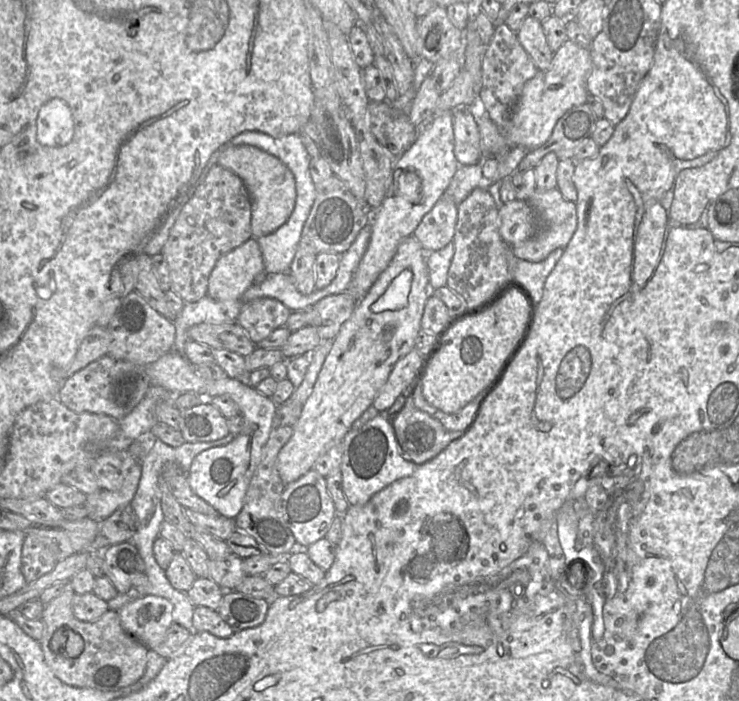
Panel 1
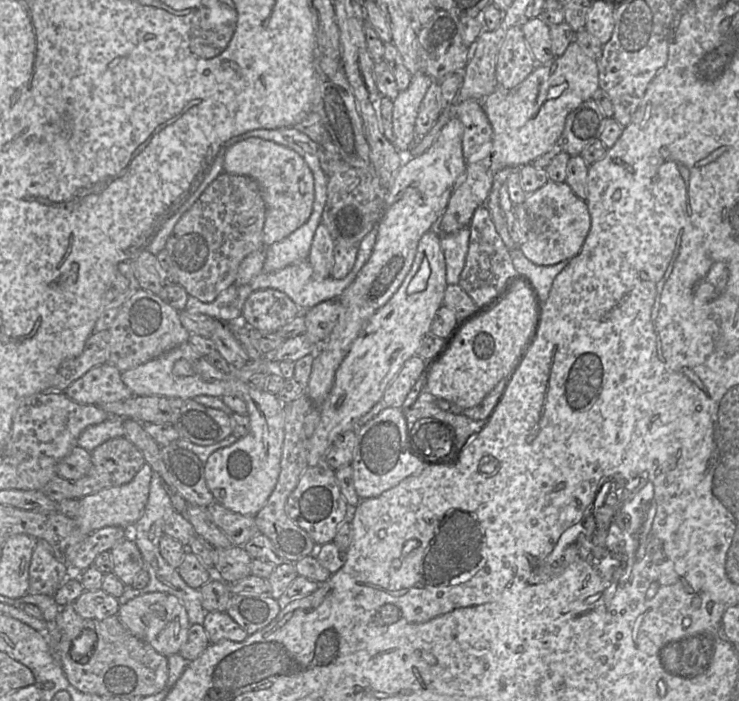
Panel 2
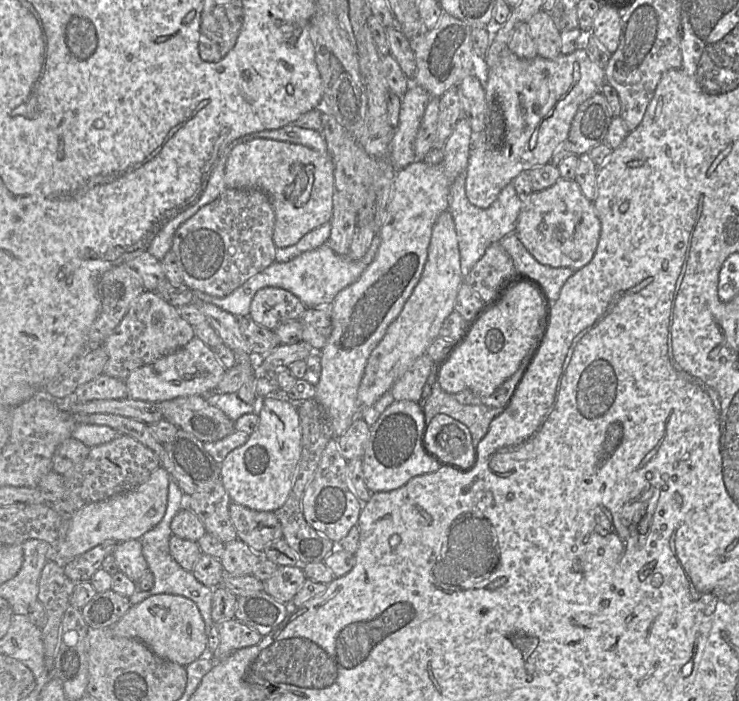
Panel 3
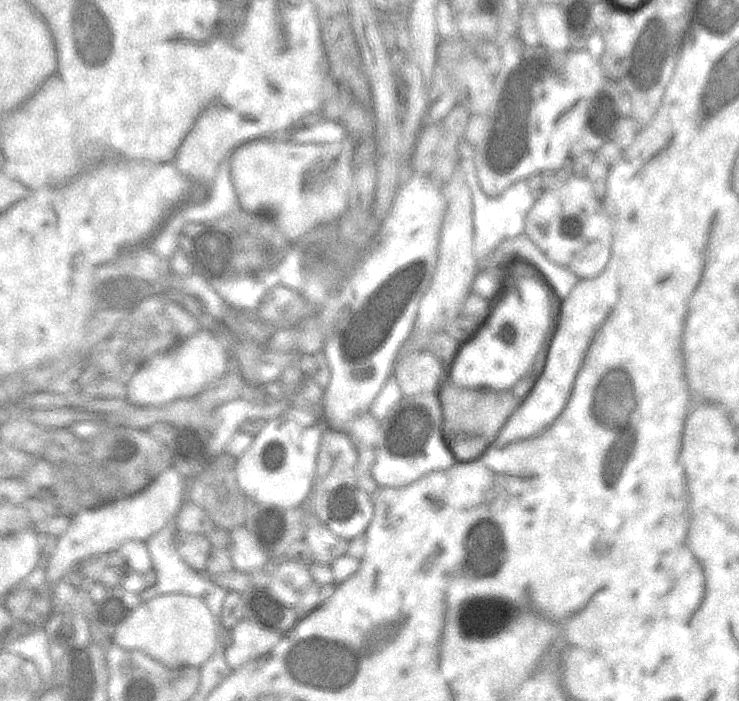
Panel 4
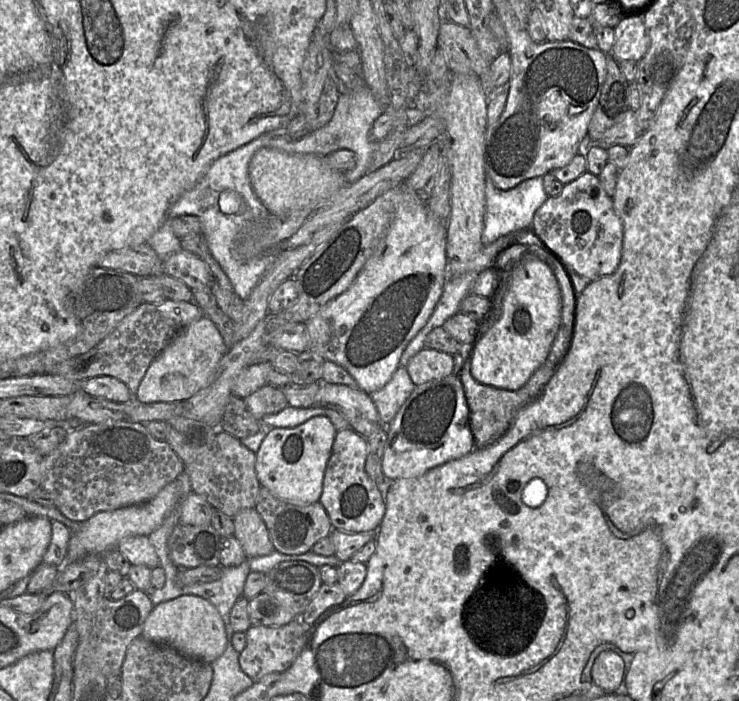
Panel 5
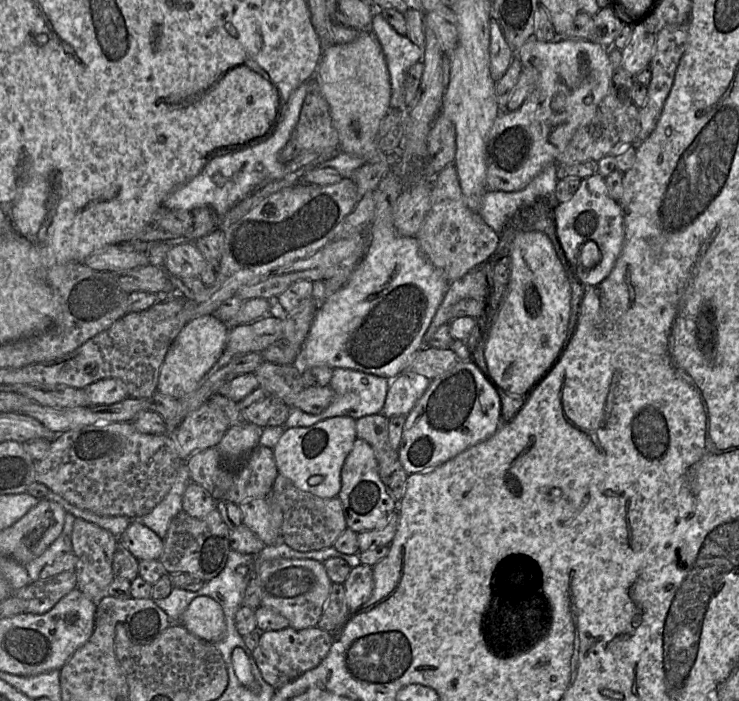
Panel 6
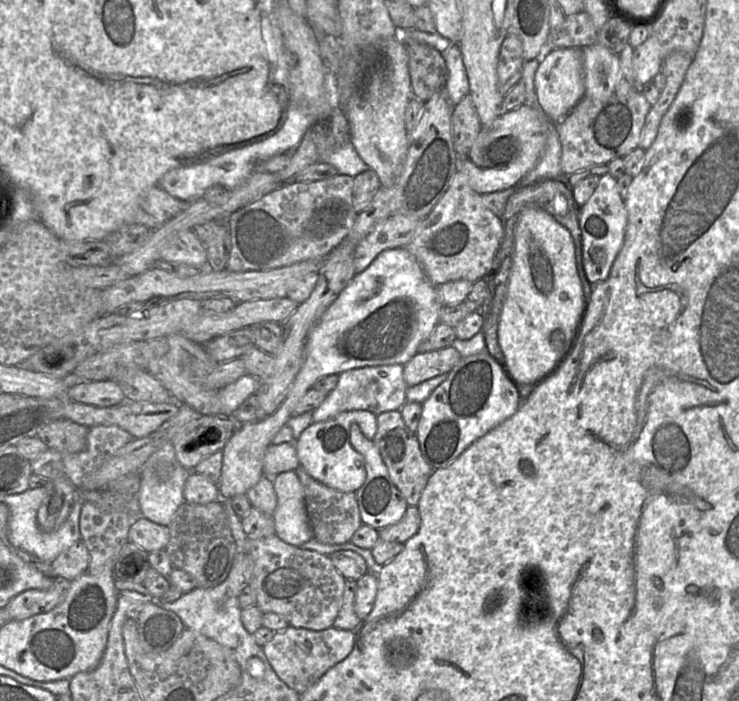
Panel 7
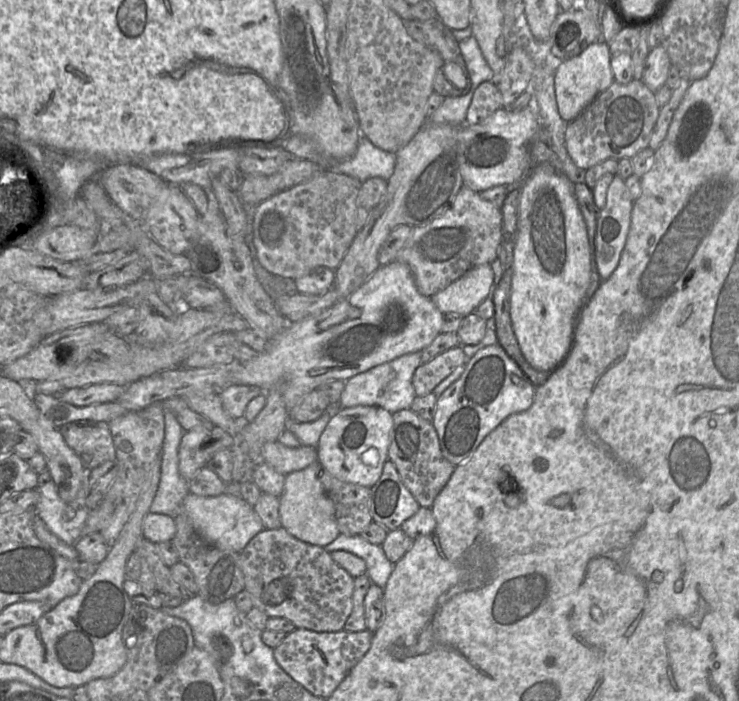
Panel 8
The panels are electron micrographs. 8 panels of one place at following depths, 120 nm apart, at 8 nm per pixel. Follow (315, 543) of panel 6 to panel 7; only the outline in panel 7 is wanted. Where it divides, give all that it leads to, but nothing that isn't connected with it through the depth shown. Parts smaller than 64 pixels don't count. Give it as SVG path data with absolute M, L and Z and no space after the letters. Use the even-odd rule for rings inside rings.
M299 467L295 470L302 484L306 510L313 530L313 539L318 542L335 545L351 540L353 534L361 527L362 521L354 492L341 492L315 480Z

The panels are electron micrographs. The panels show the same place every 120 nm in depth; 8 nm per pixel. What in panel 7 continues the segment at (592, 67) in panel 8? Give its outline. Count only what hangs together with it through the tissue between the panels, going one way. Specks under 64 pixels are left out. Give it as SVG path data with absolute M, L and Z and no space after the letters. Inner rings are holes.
M583 48L554 49L540 61L535 73L535 91L539 106L553 123L561 122L584 98Z

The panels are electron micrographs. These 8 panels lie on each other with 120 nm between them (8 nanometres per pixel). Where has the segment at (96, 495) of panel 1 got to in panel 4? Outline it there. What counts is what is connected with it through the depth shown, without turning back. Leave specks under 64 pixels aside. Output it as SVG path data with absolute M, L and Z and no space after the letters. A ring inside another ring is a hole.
M170 467L140 493L73 516L69 527L59 537L57 546L47 564L47 588L50 590L57 582L66 579L69 570L78 561L92 555L117 550L128 540L145 541L161 530L183 504L186 483L189 482L186 482L176 469Z

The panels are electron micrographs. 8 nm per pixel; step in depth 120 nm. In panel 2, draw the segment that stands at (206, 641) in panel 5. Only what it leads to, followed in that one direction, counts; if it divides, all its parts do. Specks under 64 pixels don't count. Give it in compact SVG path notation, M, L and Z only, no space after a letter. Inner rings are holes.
M150 592L129 600L120 605L118 618L134 636L165 656L179 654L188 639L191 626L187 611L180 600L166 592Z

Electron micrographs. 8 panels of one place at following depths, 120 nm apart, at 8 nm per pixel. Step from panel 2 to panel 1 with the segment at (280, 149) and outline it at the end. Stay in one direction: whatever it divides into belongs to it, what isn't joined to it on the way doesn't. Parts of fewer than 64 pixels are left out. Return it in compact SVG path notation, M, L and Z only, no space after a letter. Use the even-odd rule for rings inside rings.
M229 145L211 155L202 170L204 179L215 165L232 171L243 181L251 201L252 237L258 239L271 234L288 220L296 201L295 179L292 172L277 157L254 146Z

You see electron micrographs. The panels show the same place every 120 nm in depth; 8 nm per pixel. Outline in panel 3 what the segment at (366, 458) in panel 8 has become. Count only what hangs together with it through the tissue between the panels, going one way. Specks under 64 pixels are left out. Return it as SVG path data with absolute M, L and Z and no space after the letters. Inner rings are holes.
M275 393L264 398L260 409L256 409L255 414L259 416L258 428L244 445L231 451L220 464L221 482L231 502L256 511L274 512L289 496L301 456L302 435L299 416L296 404Z

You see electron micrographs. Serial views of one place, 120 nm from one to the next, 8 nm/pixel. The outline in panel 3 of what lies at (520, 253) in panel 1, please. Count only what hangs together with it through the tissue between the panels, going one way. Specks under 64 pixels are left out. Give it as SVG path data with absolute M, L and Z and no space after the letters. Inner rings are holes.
M560 178L554 185L532 193L528 202L523 204L514 233L539 263L577 271L594 257L601 234L601 221L594 203L585 197L579 184L572 179Z

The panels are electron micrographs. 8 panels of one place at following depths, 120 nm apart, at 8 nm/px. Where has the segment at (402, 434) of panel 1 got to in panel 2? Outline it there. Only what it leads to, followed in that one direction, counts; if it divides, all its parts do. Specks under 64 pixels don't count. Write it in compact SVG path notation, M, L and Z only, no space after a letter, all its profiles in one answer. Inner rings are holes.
M425 385L413 405L404 411L411 450L428 464L430 461L454 461L464 445L486 423L484 420L472 420L462 414L444 411L438 407L436 400Z

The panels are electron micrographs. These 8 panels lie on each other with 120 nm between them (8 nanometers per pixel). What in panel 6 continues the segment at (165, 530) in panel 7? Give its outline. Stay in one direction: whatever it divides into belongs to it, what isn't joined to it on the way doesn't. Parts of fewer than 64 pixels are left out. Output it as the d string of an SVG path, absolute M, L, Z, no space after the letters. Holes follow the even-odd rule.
M133 520L119 542L140 560L158 560L163 552L164 540L139 520Z

